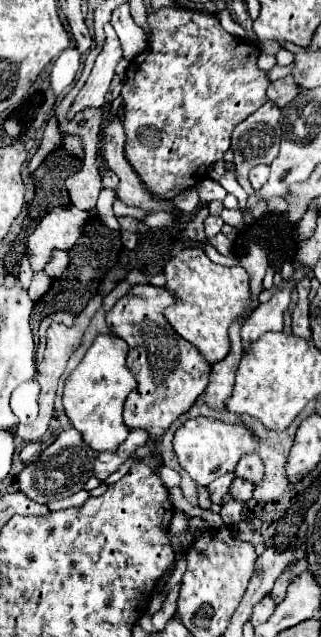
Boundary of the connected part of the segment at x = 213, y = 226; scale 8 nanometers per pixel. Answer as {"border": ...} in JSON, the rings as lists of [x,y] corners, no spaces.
{"border":[[[209,216],[207,220],[205,220],[205,234],[207,234],[207,238],[213,238],[215,234],[219,234],[221,232],[221,228],[223,228],[223,220],[221,220],[221,216]]]}

